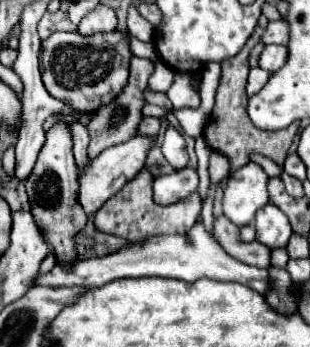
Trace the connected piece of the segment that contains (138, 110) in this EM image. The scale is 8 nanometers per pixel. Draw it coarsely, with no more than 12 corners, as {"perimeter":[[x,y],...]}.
{"perimeter":[[130,60],[130,80],[112,106],[98,108],[90,158],[138,134],[154,64]]}

